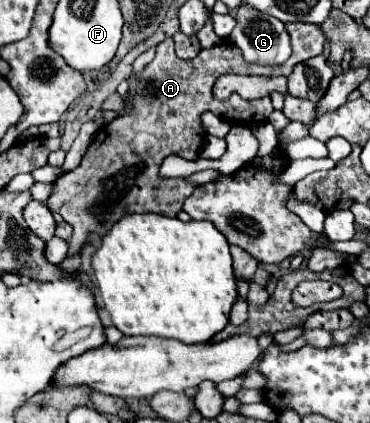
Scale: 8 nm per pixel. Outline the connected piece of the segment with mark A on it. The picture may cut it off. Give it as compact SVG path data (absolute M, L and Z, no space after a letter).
M287 23L285 31L291 37L291 45L293 45L293 53L291 57L281 63L281 65L259 65L259 63L245 63L241 49L235 45L215 45L211 49L203 49L195 59L179 59L175 55L175 47L173 47L173 39L165 39L163 43L157 45L157 55L155 59L137 75L129 77L129 99L131 99L131 111L111 123L107 123L103 129L97 131L97 137L93 139L93 143L89 145L81 165L65 175L61 175L55 183L53 183L53 193L47 199L47 207L55 207L55 211L71 223L73 227L73 235L69 237L69 255L77 255L85 245L89 245L91 237L105 237L109 227L113 227L113 223L117 223L123 215L129 213L157 213L157 215L165 215L165 217L177 217L177 213L183 207L183 201L195 191L195 183L191 183L185 177L179 179L163 179L159 177L159 167L161 161L169 155L179 155L183 159L197 159L201 153L201 145L203 145L203 129L201 129L201 113L211 111L215 115L221 115L223 119L231 119L233 123L261 123L267 121L267 117L273 113L271 107L271 99L269 97L261 97L261 99L253 99L253 101L245 101L239 95L231 95L225 101L219 101L213 97L213 85L221 75L227 73L235 73L235 75L289 75L293 71L293 67L297 63L303 63L311 57L317 57L323 53L325 47L325 35L321 31L319 25L311 25L311 23Z

